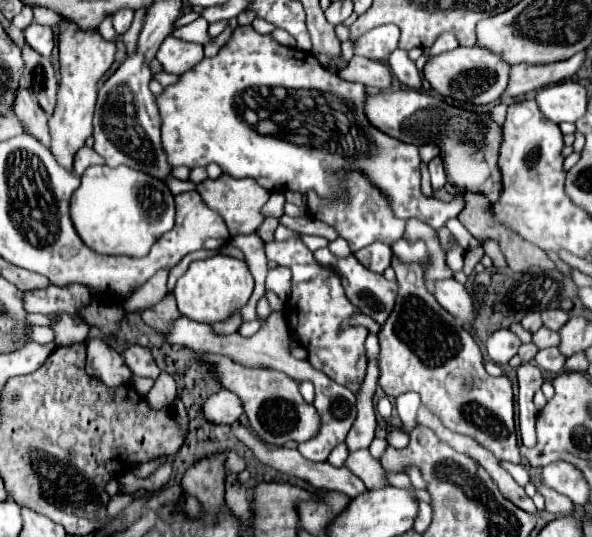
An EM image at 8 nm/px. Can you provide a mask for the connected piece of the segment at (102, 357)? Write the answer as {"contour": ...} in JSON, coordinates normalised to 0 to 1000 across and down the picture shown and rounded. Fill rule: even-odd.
{"contour":[[[171,631],[147,635],[147,695],[171,706],[184,721],[218,713],[221,702],[208,665]]]}

